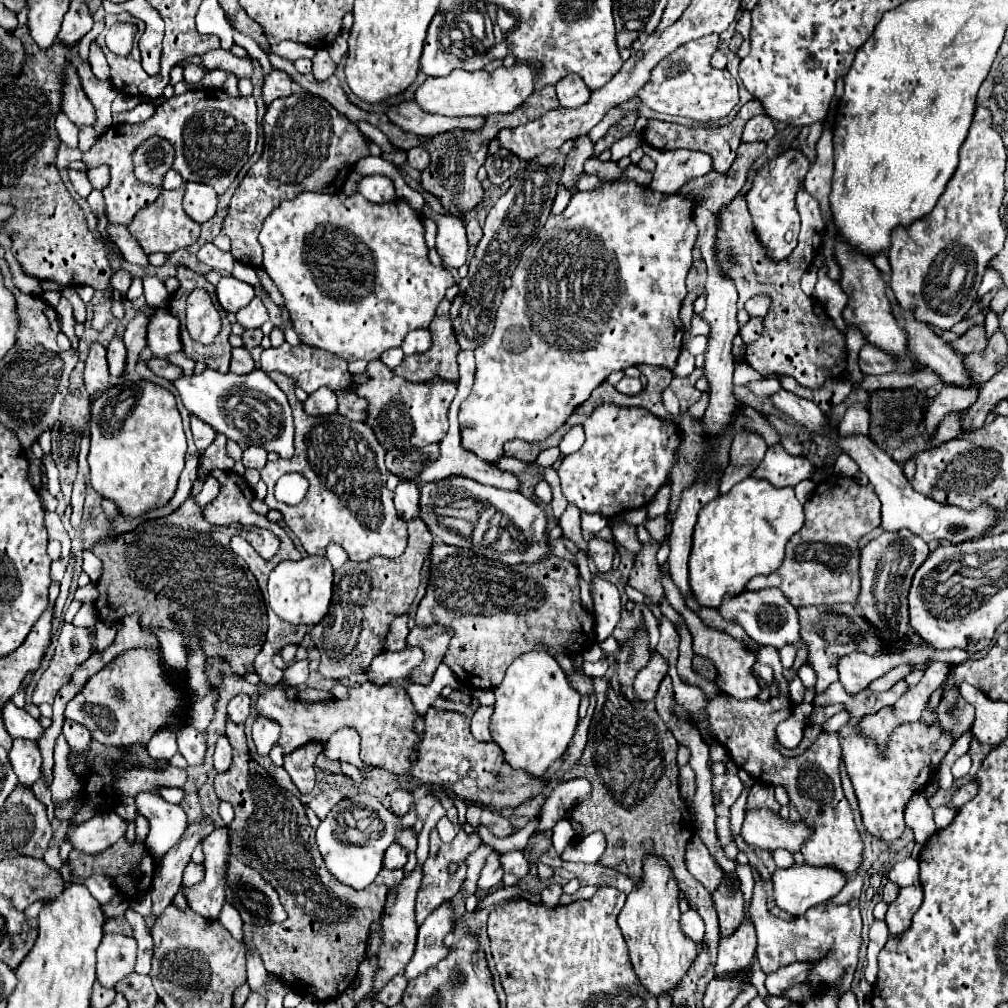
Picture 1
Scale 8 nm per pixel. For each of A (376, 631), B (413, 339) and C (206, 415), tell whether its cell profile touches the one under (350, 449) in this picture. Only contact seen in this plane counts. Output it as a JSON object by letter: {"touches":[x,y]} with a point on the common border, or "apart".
{"A":{"touches":[386,556]},"B":"apart","C":{"touches":[291,414]}}

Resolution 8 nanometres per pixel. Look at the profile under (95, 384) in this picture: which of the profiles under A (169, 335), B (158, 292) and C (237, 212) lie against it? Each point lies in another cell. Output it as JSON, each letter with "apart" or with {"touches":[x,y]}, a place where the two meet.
{"A":"apart","B":"apart","C":"apart"}

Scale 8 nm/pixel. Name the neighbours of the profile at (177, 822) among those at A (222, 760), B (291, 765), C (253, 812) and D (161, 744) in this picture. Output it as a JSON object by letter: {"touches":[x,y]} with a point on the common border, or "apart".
{"A":"apart","B":"apart","C":"apart","D":"apart"}

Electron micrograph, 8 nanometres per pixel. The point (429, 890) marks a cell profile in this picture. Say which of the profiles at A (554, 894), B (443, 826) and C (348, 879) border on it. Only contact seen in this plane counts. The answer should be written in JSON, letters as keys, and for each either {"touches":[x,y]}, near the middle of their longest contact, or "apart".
{"A":"apart","B":{"touches":[442,840]},"C":"apart"}

